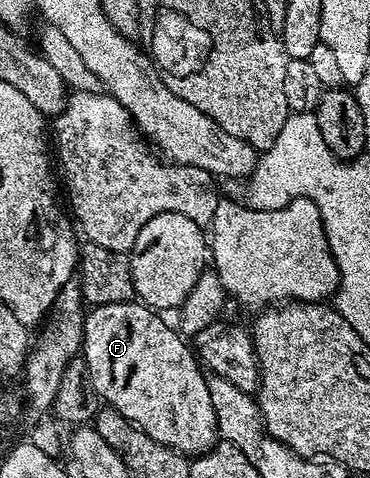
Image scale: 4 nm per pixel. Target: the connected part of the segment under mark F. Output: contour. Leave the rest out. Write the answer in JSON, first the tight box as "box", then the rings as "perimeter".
{"box":[82,301,218,457],"perimeter":[[[129,301],[127,303],[115,303],[114,305],[102,305],[101,307],[92,307],[84,316],[84,343],[82,350],[82,358],[90,381],[94,385],[97,395],[107,406],[113,407],[118,413],[122,413],[122,417],[128,422],[133,423],[140,430],[145,431],[150,437],[154,437],[154,441],[158,441],[162,445],[172,448],[173,451],[180,452],[185,457],[195,457],[203,455],[209,451],[211,447],[215,447],[218,442],[218,432],[216,429],[216,418],[214,417],[214,403],[210,401],[210,391],[208,389],[208,379],[202,370],[202,364],[196,358],[195,350],[167,323],[167,318],[161,317],[151,307],[147,307],[145,303],[139,301]]]}

